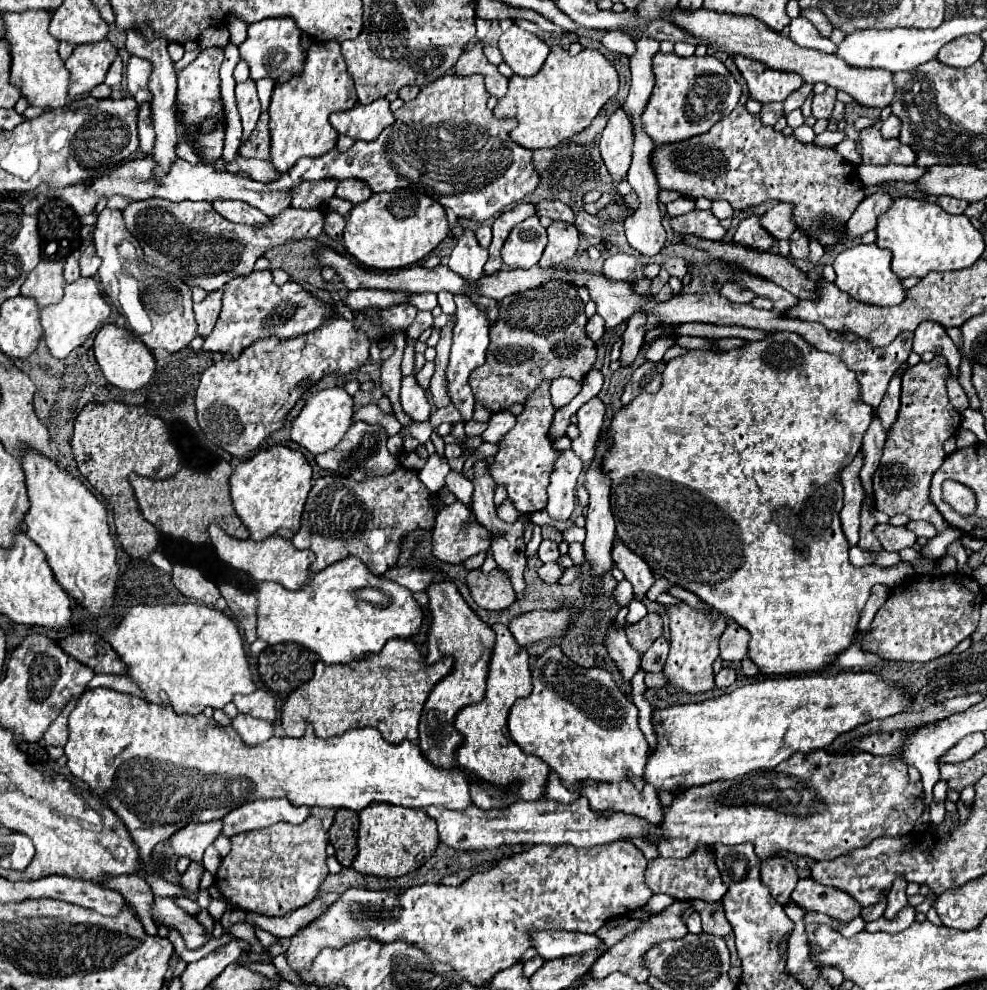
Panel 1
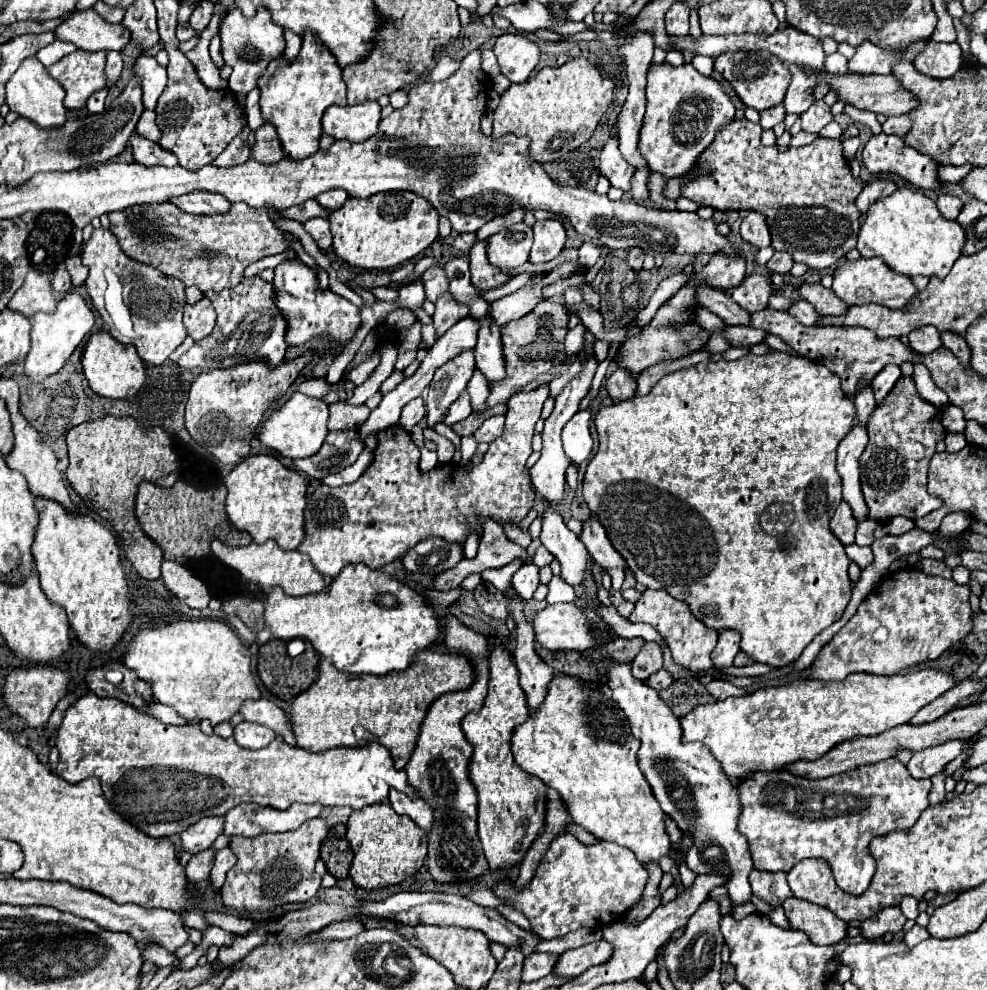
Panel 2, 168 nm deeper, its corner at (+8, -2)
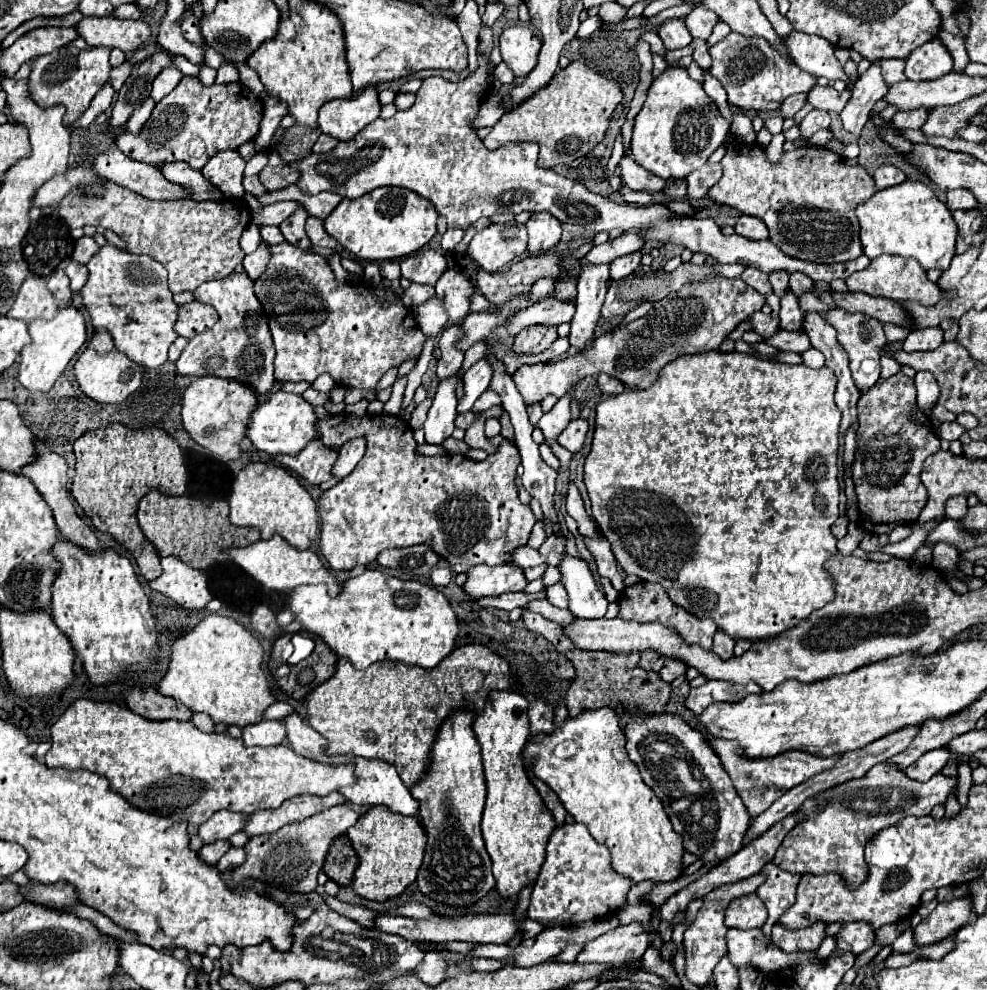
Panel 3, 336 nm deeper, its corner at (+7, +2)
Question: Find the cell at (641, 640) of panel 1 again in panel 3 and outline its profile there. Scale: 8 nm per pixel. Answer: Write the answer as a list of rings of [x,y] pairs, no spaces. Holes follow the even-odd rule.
[[[522,609],[522,621],[530,631],[536,631],[544,635],[556,651],[566,655],[574,667],[576,667],[576,679],[568,689],[566,695],[566,707],[570,715],[578,715],[582,709],[598,709],[598,707],[612,707],[620,715],[620,725],[624,727],[628,723],[628,717],[632,711],[642,709],[644,713],[662,713],[670,695],[670,685],[662,681],[656,673],[642,671],[638,667],[640,653],[628,651],[628,653],[610,653],[610,651],[584,651],[578,649],[560,629],[558,623],[552,623],[544,619],[538,613],[532,613],[528,609]]]

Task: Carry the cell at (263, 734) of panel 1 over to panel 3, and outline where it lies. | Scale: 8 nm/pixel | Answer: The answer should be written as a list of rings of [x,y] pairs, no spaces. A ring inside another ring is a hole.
[[[262,721],[242,727],[242,739],[246,747],[270,747],[282,743],[286,737],[286,729],[280,721]]]

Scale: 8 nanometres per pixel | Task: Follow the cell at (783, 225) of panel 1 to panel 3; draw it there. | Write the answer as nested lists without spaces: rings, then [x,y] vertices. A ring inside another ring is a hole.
[[[742,215],[736,223],[736,235],[742,235],[746,239],[768,239],[768,229],[758,217]]]

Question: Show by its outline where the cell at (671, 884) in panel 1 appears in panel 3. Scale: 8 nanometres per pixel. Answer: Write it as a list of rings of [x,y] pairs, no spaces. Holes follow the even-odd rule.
[[[756,893],[732,899],[726,909],[726,927],[738,927],[738,929],[762,927],[766,919],[768,919],[766,907],[762,907],[762,901],[758,899]]]

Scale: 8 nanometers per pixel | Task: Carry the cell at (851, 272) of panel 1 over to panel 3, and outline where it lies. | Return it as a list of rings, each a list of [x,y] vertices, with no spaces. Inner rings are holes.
[[[880,255],[872,259],[866,269],[856,271],[854,275],[850,275],[850,279],[846,279],[846,287],[850,293],[860,291],[874,297],[886,297],[892,301],[918,301],[922,305],[932,305],[940,299],[940,289],[936,283],[928,281],[926,271],[914,259],[904,259],[896,255]]]

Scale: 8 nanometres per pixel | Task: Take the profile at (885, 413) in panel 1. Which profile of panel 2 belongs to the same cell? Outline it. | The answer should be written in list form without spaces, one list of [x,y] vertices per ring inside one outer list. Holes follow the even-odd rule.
[[[887,365],[883,367],[875,379],[873,379],[873,389],[875,389],[875,399],[877,403],[881,403],[881,399],[885,399],[885,395],[893,389],[893,385],[897,383],[897,379],[901,377],[901,369],[897,365]]]

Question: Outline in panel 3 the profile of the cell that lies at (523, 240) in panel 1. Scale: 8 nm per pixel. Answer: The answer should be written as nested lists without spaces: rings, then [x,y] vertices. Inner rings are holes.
[[[508,221],[508,223],[492,223],[486,231],[480,231],[472,243],[468,245],[468,255],[484,269],[484,271],[500,271],[508,267],[514,259],[526,253],[526,225]]]

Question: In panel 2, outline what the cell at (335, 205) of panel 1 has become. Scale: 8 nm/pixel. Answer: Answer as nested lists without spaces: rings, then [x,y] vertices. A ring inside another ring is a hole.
[[[309,199],[297,207],[289,207],[289,209],[281,209],[281,215],[285,215],[287,219],[295,219],[299,223],[305,223],[311,217],[329,217],[327,211],[321,211],[321,205],[315,199]]]

